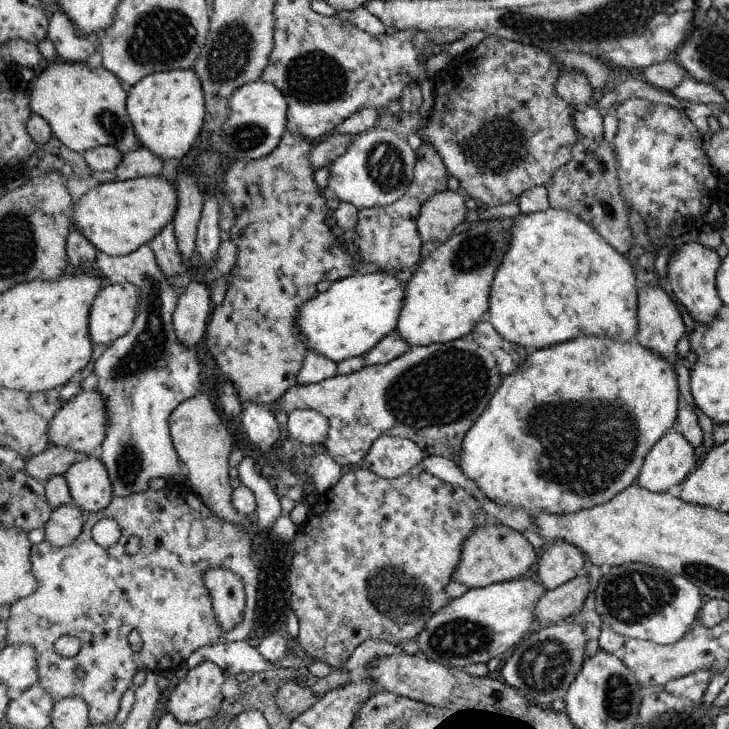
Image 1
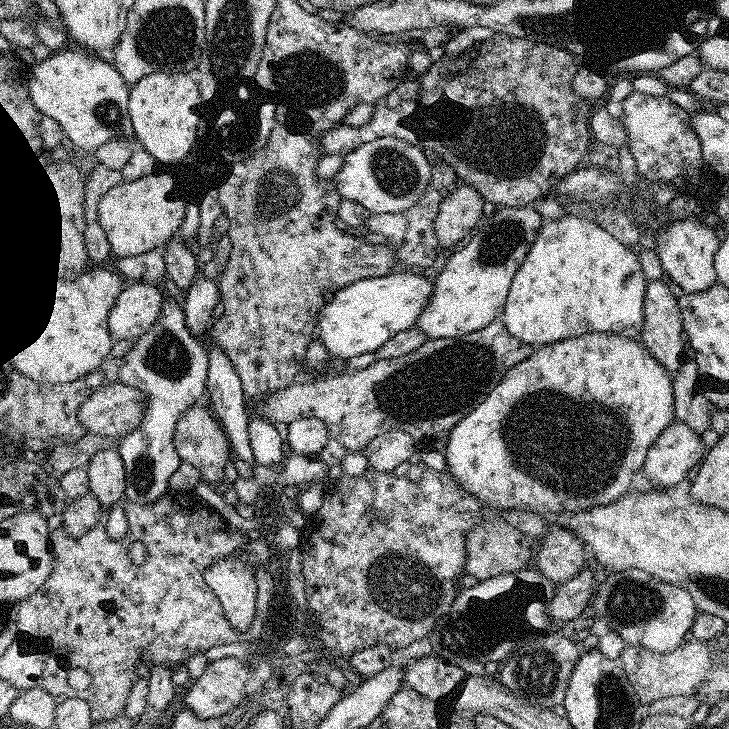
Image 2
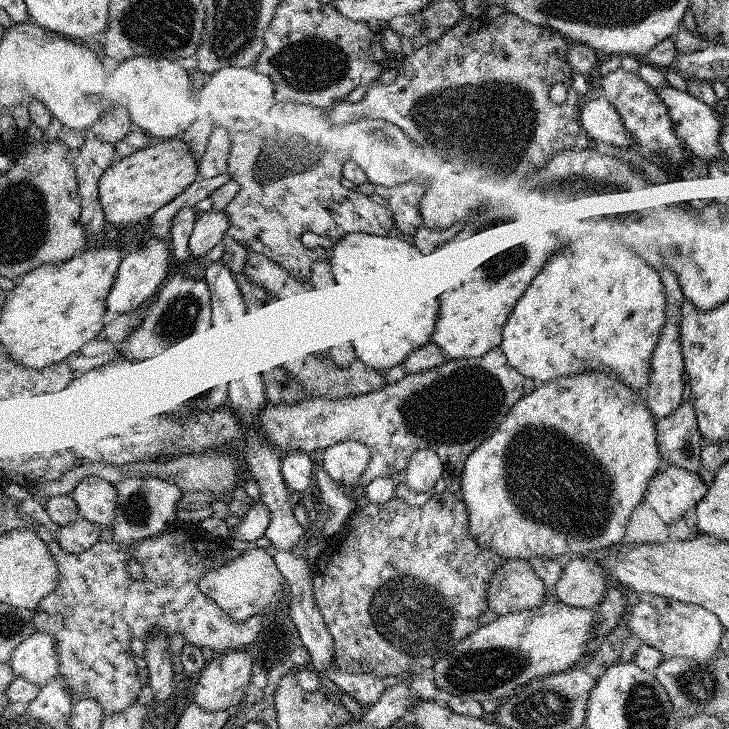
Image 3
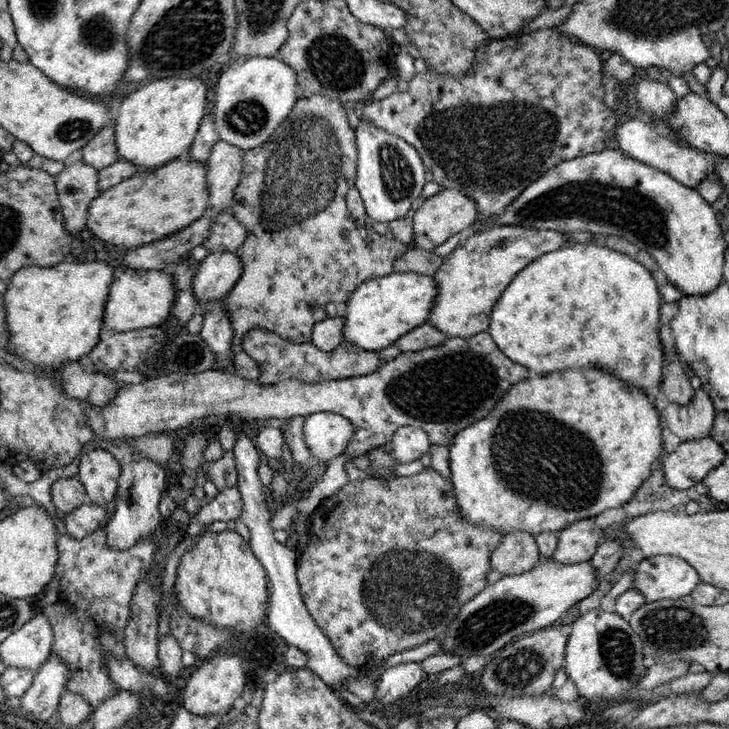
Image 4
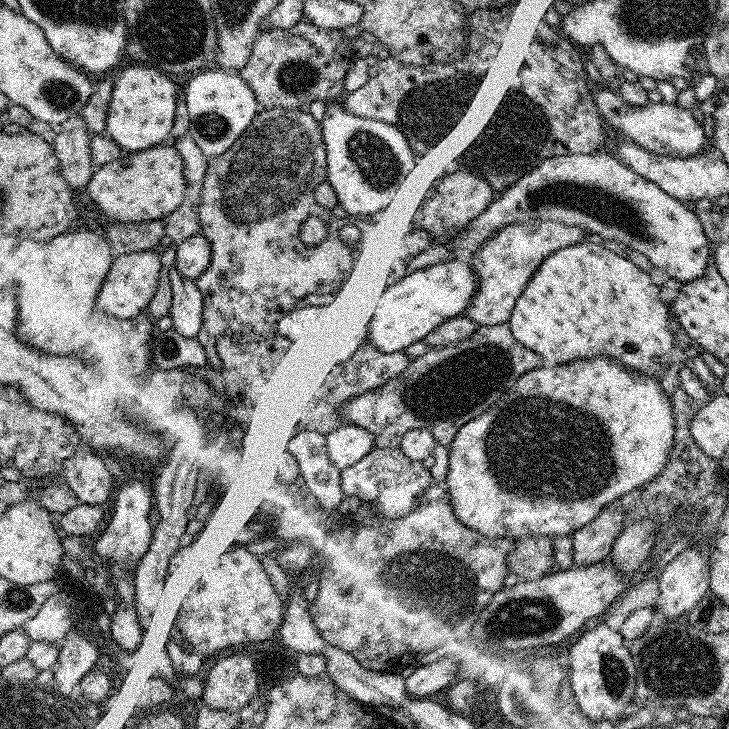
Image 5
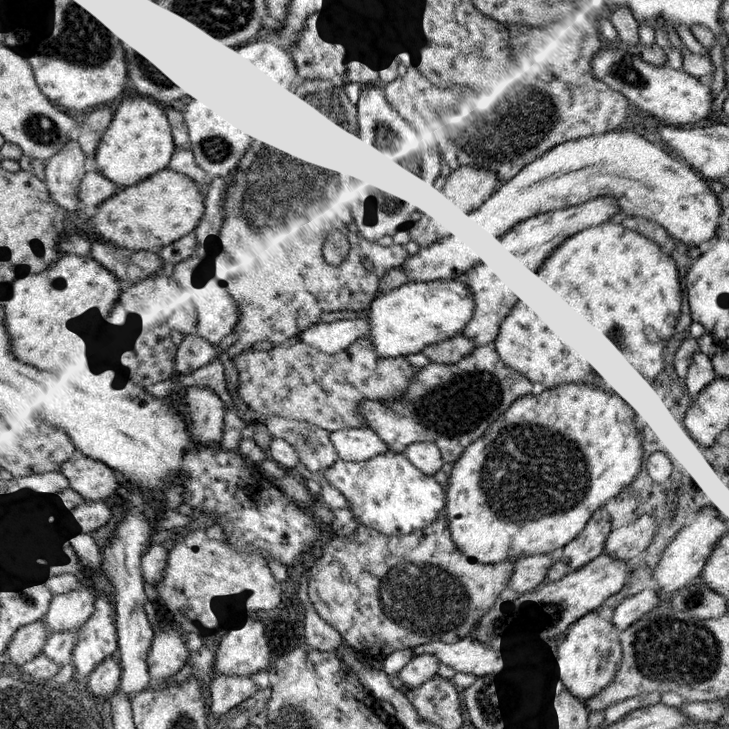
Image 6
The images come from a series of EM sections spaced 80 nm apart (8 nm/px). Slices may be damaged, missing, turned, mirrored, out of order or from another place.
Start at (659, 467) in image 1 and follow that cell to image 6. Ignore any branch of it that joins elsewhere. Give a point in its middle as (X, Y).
(718, 408)

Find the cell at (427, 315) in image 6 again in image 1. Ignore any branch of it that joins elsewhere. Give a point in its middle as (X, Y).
(354, 316)

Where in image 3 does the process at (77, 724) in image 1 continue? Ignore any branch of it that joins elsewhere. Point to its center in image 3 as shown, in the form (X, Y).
(87, 717)

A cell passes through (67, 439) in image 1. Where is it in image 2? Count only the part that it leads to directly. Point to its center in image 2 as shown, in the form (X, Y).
(114, 409)

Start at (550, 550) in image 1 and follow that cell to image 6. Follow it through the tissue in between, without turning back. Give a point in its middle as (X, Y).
(590, 544)

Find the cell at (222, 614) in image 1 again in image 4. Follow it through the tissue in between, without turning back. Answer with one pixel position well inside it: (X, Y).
(221, 580)

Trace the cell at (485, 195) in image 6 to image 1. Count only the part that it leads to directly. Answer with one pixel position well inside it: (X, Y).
(446, 211)

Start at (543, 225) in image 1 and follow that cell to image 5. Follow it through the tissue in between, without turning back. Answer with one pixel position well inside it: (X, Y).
(586, 302)

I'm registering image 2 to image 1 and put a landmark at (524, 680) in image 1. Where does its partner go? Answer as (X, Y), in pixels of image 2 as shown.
(523, 683)

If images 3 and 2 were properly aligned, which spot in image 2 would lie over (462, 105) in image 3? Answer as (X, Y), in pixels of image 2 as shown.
(477, 120)

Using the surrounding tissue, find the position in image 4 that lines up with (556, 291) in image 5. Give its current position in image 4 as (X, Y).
(546, 302)

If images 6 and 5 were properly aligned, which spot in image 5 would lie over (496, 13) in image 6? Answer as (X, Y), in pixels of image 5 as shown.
(471, 0)

